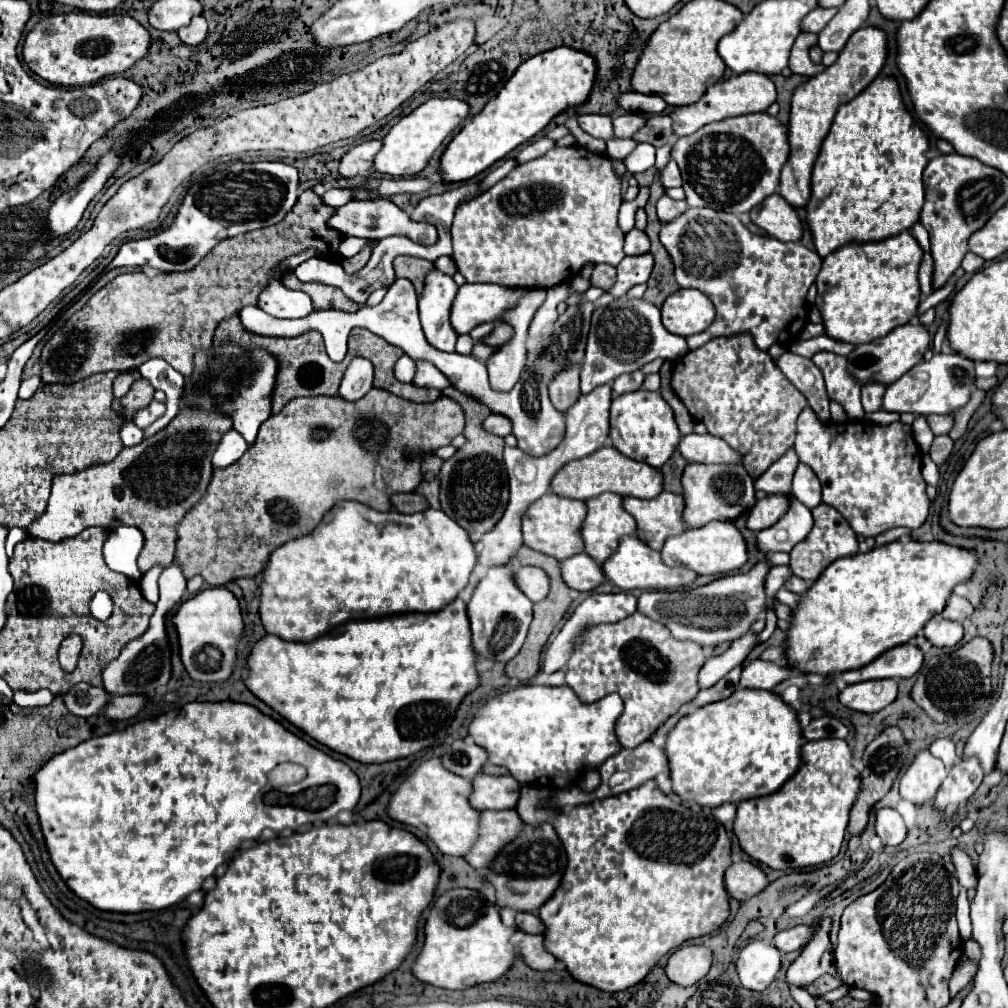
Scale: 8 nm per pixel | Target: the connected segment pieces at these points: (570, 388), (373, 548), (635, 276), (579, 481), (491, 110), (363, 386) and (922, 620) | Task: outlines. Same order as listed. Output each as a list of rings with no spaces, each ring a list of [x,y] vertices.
[[[579,367],[575,369],[567,369],[563,373],[559,373],[559,377],[555,377],[555,381],[551,381],[549,385],[549,395],[553,395],[553,403],[557,411],[567,411],[579,397]]]
[[[341,501],[335,505],[335,509],[331,509],[327,513],[327,517],[323,517],[323,521],[319,523],[319,527],[299,539],[299,541],[287,541],[287,545],[281,545],[279,549],[275,549],[275,553],[271,555],[271,561],[267,563],[267,569],[263,571],[263,583],[259,585],[261,595],[259,595],[259,613],[261,613],[261,621],[267,629],[267,633],[277,635],[281,639],[291,639],[291,641],[315,641],[321,635],[325,635],[329,629],[357,619],[357,617],[367,617],[367,619],[377,619],[383,615],[391,615],[391,613],[411,613],[411,611],[439,611],[445,605],[449,605],[453,599],[457,599],[457,595],[467,587],[469,577],[473,573],[477,565],[477,553],[475,553],[475,543],[469,539],[469,533],[465,529],[461,529],[461,525],[457,525],[453,519],[449,519],[443,511],[423,511],[423,513],[402,514],[395,510],[388,512],[379,512],[371,509],[365,503],[359,501]]]
[[[651,253],[623,257],[623,261],[617,265],[617,281],[609,293],[613,297],[623,297],[629,287],[633,287],[637,283],[645,283],[649,279],[653,265],[655,265],[655,259]]]
[[[603,447],[589,457],[583,457],[579,461],[571,461],[571,465],[565,465],[557,477],[553,479],[553,493],[569,499],[581,499],[589,501],[601,493],[619,493],[623,497],[637,497],[637,499],[653,499],[663,491],[663,473],[647,463],[629,459],[621,455],[615,447]]]
[[[563,45],[527,59],[523,65],[519,65],[511,81],[507,81],[507,85],[497,93],[497,97],[493,97],[481,109],[481,113],[473,117],[475,121],[466,123],[459,135],[453,137],[441,157],[443,181],[457,183],[479,175],[495,161],[511,153],[515,147],[543,131],[559,113],[583,105],[589,99],[589,93],[595,85],[595,77],[595,57],[573,47]]]
[[[367,359],[351,361],[351,365],[345,371],[345,377],[341,381],[339,395],[347,401],[361,399],[373,387],[373,375],[375,375],[375,371],[373,371],[371,361],[367,361]]]
[[[909,539],[909,541],[893,541],[893,543],[887,543],[887,545],[875,547],[875,549],[867,551],[867,553],[857,553],[857,555],[851,555],[851,557],[843,557],[843,559],[833,561],[833,563],[821,573],[819,581],[815,581],[815,585],[809,587],[809,593],[805,593],[805,597],[801,597],[799,607],[793,611],[793,623],[791,623],[789,641],[787,641],[787,663],[793,665],[793,667],[799,667],[801,671],[807,671],[807,673],[821,673],[821,675],[831,675],[831,673],[837,673],[837,671],[857,669],[857,667],[863,667],[863,665],[871,663],[875,657],[879,657],[879,653],[885,653],[887,649],[893,649],[895,645],[903,645],[903,643],[907,643],[909,639],[913,639],[933,615],[939,615],[939,613],[945,609],[947,599],[951,597],[953,589],[955,589],[959,583],[967,583],[967,581],[973,577],[977,565],[979,565],[979,555],[977,555],[975,549],[961,549],[961,547],[943,543],[943,541],[929,541],[929,543],[923,543],[923,541],[915,541],[915,539]]]

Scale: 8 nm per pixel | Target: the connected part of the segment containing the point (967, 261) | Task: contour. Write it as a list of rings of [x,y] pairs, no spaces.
[[[967,253],[965,255],[965,259],[963,259],[963,263],[961,263],[961,267],[967,271],[967,273],[977,273],[981,267],[983,267],[983,259],[979,259],[979,255],[975,255],[975,253]]]

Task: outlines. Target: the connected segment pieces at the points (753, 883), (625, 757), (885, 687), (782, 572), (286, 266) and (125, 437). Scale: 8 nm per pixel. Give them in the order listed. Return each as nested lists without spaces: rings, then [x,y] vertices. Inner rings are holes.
[[[753,861],[733,863],[725,873],[725,887],[733,899],[745,901],[769,885],[767,873]]]
[[[645,741],[643,745],[639,745],[635,749],[623,749],[623,753],[617,753],[605,765],[601,765],[599,773],[601,773],[603,781],[601,781],[599,789],[591,793],[591,801],[635,789],[635,787],[643,785],[645,781],[655,779],[663,771],[669,771],[667,753],[661,747],[655,747],[651,741]],[[615,771],[629,771],[631,773],[629,781],[617,785],[617,787],[609,787],[607,781]]]
[[[875,679],[875,681],[861,681],[855,685],[847,685],[839,693],[839,701],[863,713],[877,713],[879,709],[891,705],[897,697],[897,681],[895,679]]]
[[[775,565],[775,567],[767,573],[767,581],[765,581],[767,597],[775,597],[775,593],[787,583],[787,579],[791,579],[791,569],[789,569],[789,565]]]
[[[315,251],[299,253],[299,257],[289,257],[287,261],[283,261],[277,267],[275,279],[271,279],[267,289],[259,295],[259,307],[265,313],[269,313],[271,317],[299,319],[299,317],[305,317],[307,313],[313,311],[313,303],[307,293],[291,291],[287,287],[283,287],[283,283],[281,283],[281,275],[285,275],[287,271],[293,271],[295,265],[299,265],[303,259],[311,259],[311,257],[317,257],[317,253]]]
[[[127,423],[127,425],[121,429],[121,441],[123,441],[125,447],[137,445],[137,443],[139,443],[139,437],[141,437],[141,429],[139,429],[135,423]]]

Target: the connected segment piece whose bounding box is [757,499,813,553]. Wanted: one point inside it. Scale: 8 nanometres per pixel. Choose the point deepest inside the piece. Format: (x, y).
(791, 528)

